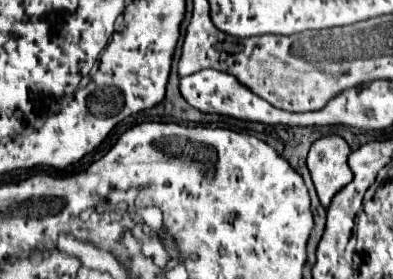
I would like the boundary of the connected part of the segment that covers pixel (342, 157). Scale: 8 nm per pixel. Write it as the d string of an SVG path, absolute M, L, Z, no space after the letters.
M340 136L320 138L308 152L308 170L324 208L330 206L334 194L338 194L342 186L352 182L352 170L346 162L348 154L350 146Z

